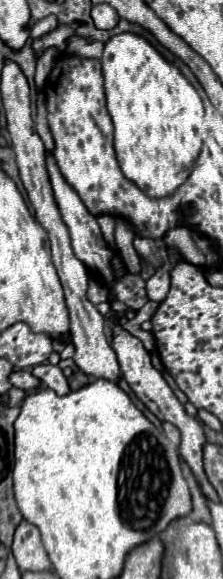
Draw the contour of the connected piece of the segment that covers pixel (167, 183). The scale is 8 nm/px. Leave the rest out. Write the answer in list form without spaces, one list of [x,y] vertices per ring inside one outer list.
[[[132,32],[116,34],[106,42],[102,74],[114,122],[114,148],[124,176],[152,198],[176,192],[202,148],[204,106],[200,94],[146,38]]]

